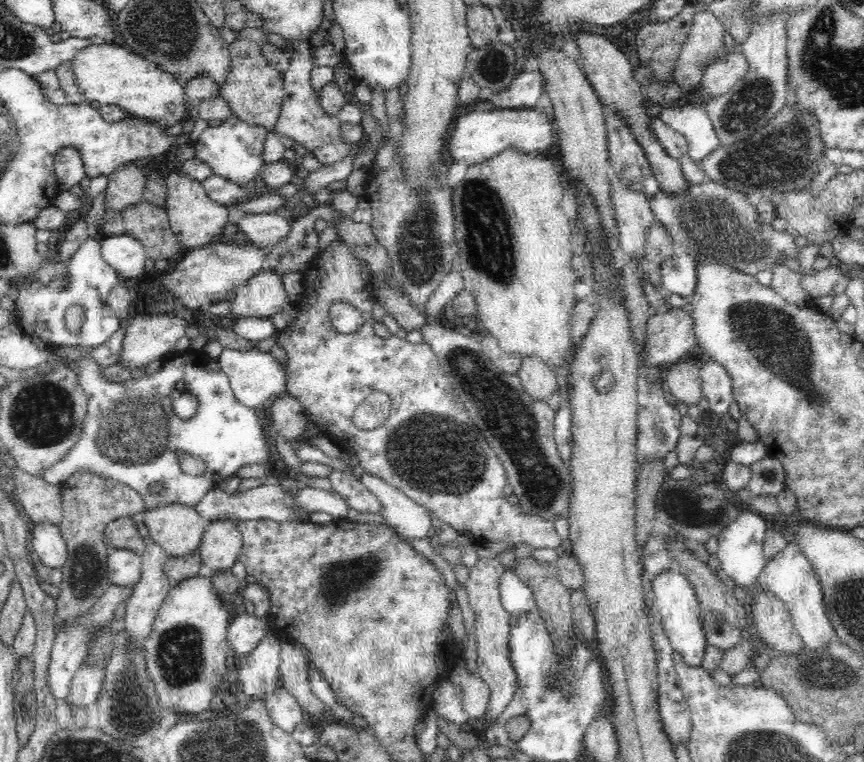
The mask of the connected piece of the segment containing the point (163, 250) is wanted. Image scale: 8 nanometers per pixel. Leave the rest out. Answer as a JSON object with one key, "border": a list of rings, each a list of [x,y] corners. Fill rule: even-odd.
{"border":[[[140,200],[134,206],[124,210],[106,210],[105,223],[103,224],[104,236],[130,235],[144,245],[147,257],[150,260],[178,259],[184,252],[181,242],[176,238],[176,233],[171,229],[167,209],[164,206],[154,206],[145,200]]]}

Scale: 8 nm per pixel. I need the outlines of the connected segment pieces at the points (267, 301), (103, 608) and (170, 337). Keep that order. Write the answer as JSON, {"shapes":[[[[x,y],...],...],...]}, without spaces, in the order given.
{"shapes":[[[[262,270],[235,290],[232,318],[270,317],[291,303],[281,275]]],[[[109,584],[108,588],[104,590],[104,594],[98,598],[98,602],[84,616],[78,616],[74,620],[69,620],[68,623],[65,623],[57,631],[51,650],[50,662],[48,663],[47,680],[50,692],[56,701],[65,699],[68,696],[71,680],[83,662],[83,656],[87,653],[88,645],[98,636],[98,632],[104,626],[108,626],[112,622],[115,607],[120,603],[125,603],[130,598],[130,595],[133,593],[133,588],[134,586],[116,586],[115,584]]],[[[170,308],[165,312],[160,311],[159,314],[152,314],[152,316],[134,316],[124,331],[122,350],[117,364],[135,372],[142,371],[154,360],[165,360],[168,355],[175,353],[176,341],[184,336],[186,326],[186,320],[182,316],[174,315]]]]}

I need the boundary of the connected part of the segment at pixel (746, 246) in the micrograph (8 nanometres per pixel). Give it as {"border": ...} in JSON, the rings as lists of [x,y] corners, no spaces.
{"border":[[[715,179],[692,186],[684,196],[658,190],[649,198],[649,206],[653,220],[664,225],[668,231],[676,255],[692,255],[694,260],[700,262],[716,260],[754,276],[760,270],[772,268],[782,252],[794,258],[798,252],[790,232],[780,234],[772,230],[770,224],[758,224],[758,212],[752,204],[746,202],[746,196]]]}

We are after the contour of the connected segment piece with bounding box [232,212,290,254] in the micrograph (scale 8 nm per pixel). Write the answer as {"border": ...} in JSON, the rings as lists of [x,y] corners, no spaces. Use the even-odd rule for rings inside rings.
{"border":[[[275,212],[262,214],[246,213],[246,216],[242,216],[242,218],[232,223],[245,232],[247,238],[256,247],[262,247],[264,254],[268,254],[276,243],[287,237],[290,224]]]}

